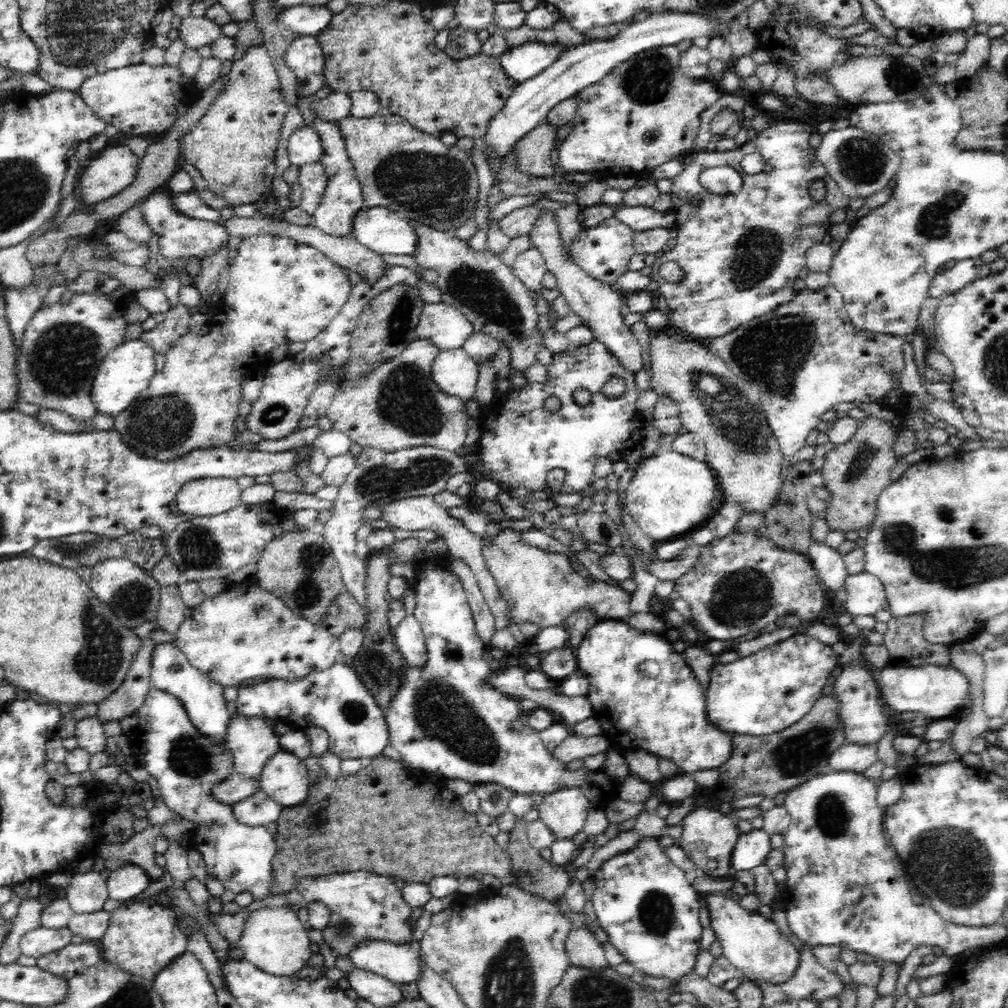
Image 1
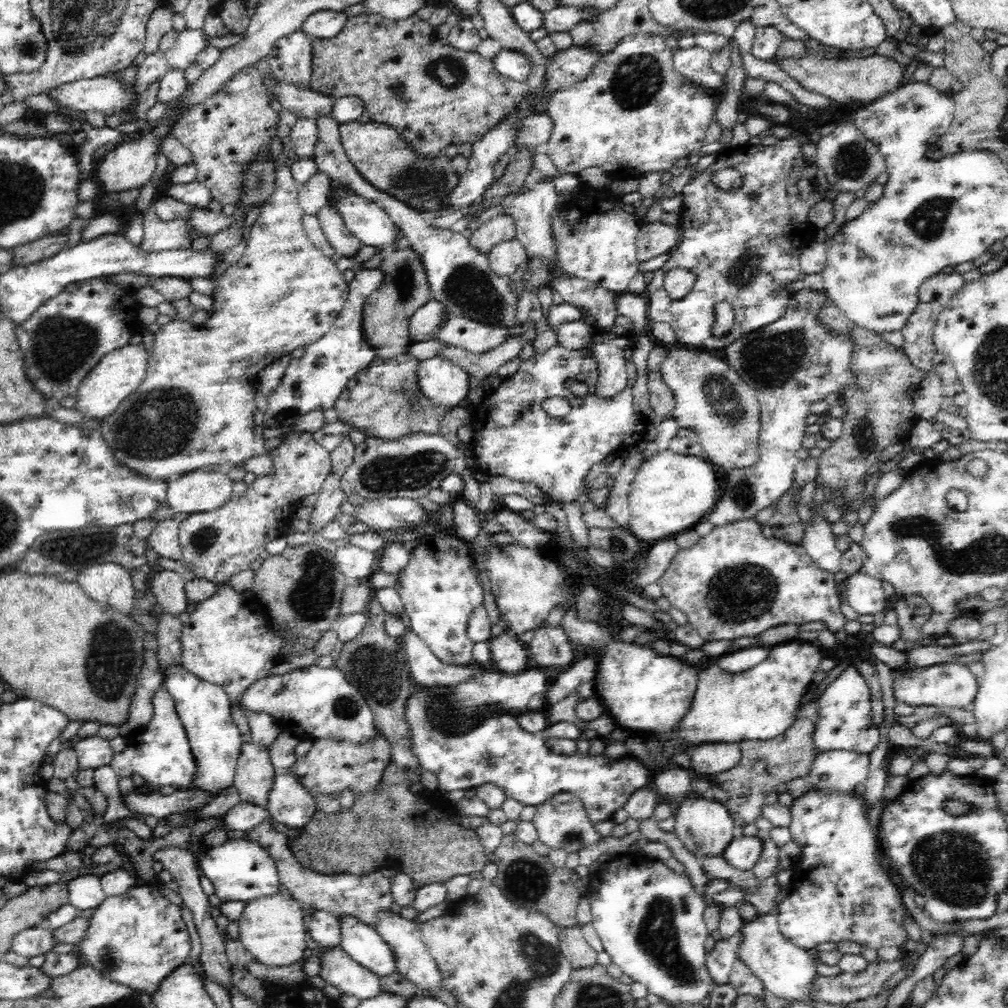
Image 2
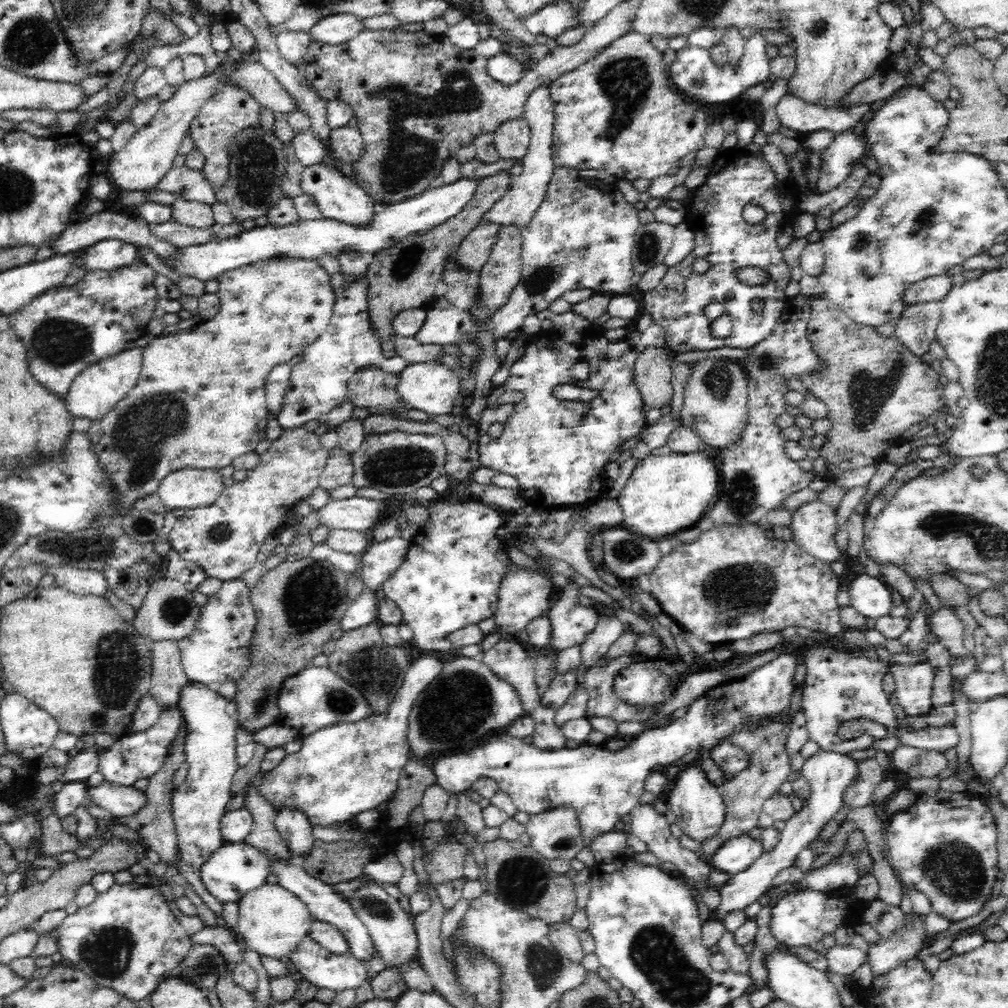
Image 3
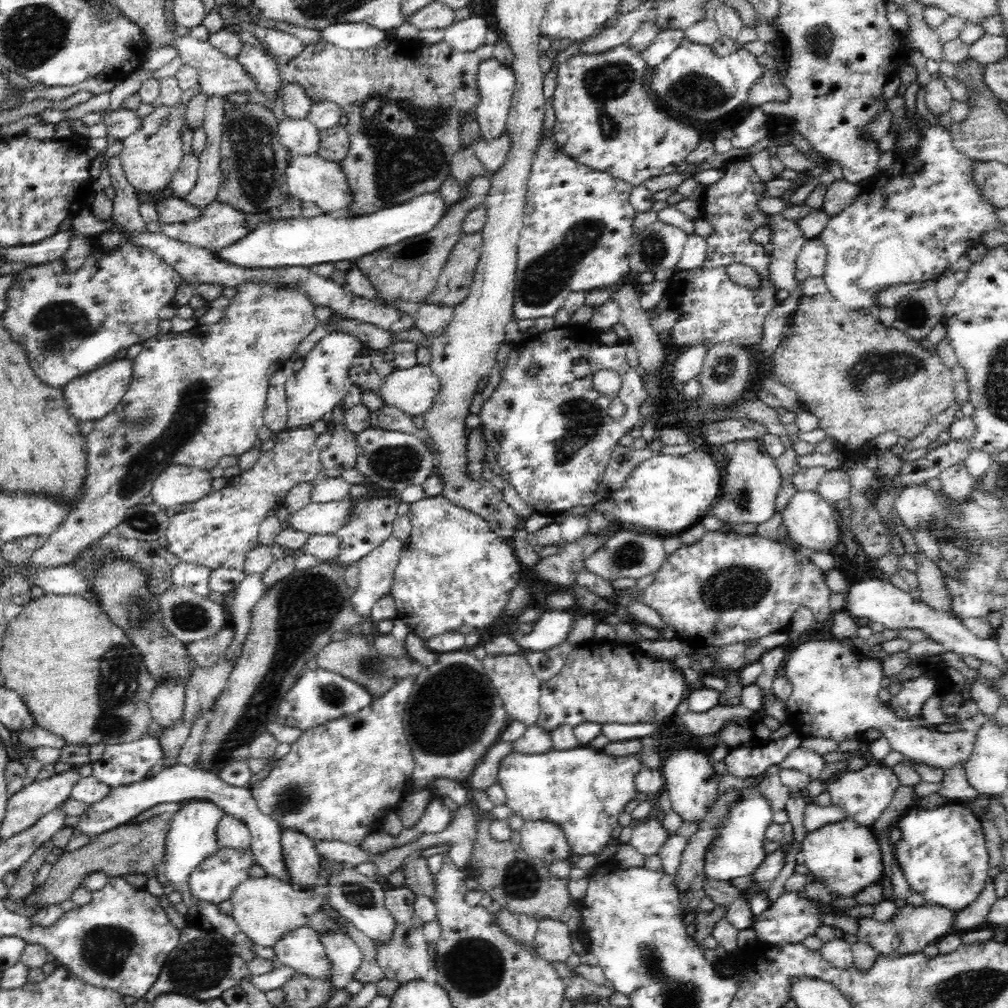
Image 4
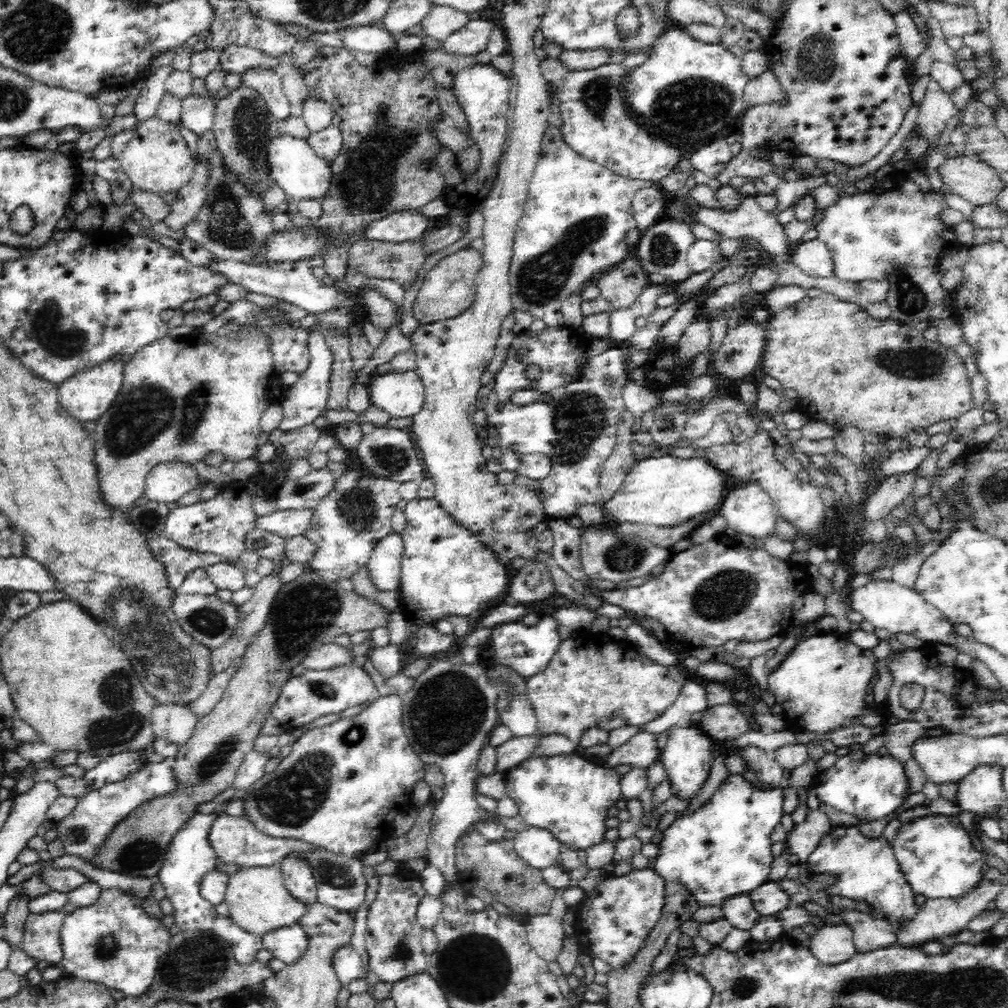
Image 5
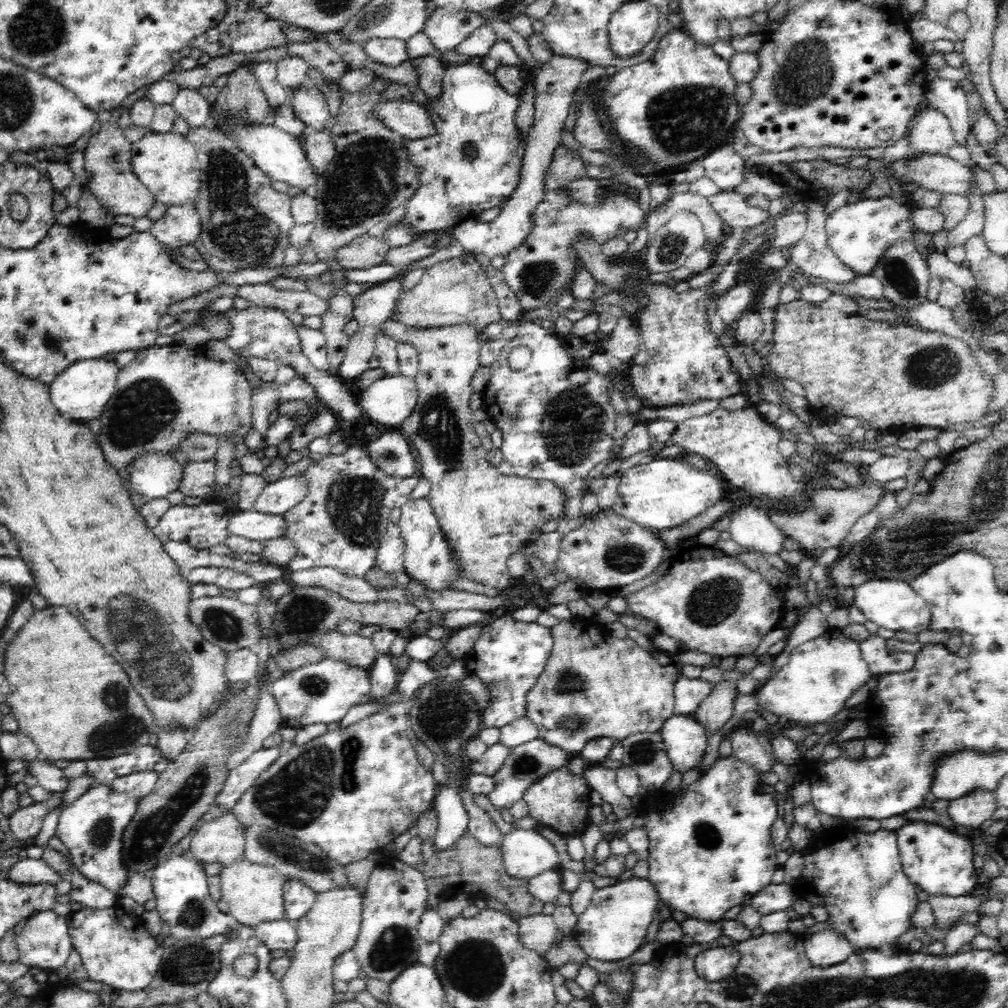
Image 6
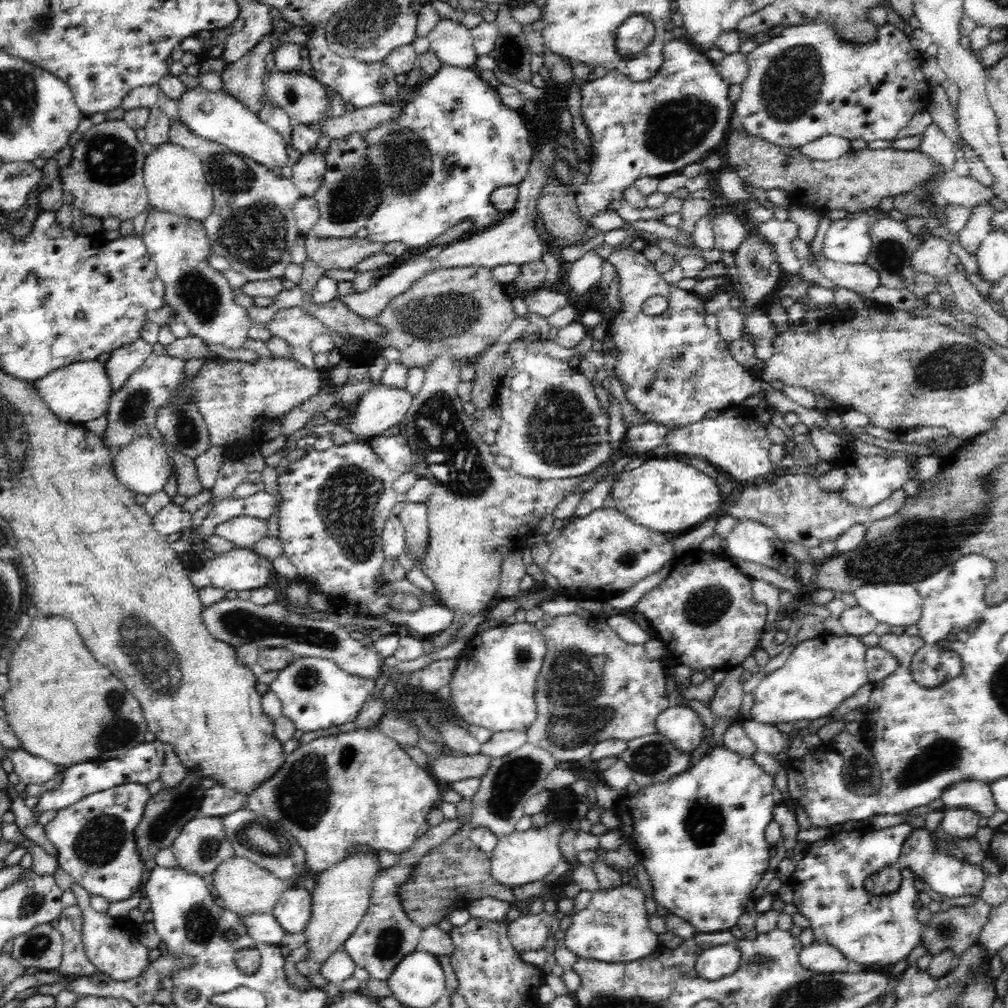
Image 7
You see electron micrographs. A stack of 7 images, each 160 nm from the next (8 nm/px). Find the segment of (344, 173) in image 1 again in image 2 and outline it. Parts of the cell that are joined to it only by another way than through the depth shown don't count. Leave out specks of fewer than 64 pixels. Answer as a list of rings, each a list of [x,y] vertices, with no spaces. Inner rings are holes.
[[[324,203],[317,218],[328,242],[336,249],[339,258],[343,256],[344,258],[352,258],[362,248],[360,241],[348,231],[332,204]]]

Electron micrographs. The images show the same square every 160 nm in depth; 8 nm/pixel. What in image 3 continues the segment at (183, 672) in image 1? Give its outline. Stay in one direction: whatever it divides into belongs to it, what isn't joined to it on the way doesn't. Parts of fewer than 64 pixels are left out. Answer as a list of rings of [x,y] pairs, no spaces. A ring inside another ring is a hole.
[[[188,681],[180,692],[178,709],[186,723],[185,755],[188,764],[186,780],[175,788],[171,798],[171,813],[175,828],[175,867],[189,882],[204,903],[222,916],[223,904],[208,894],[199,882],[200,868],[207,857],[212,856],[225,843],[221,833],[222,816],[226,803],[233,798],[232,781],[239,770],[236,759],[238,731],[234,731],[234,718],[226,714],[227,698],[217,692],[215,686]]]

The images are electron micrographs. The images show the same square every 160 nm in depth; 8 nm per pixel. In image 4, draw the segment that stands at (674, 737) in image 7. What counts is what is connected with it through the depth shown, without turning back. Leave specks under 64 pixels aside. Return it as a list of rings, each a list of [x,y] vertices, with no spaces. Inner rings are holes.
[[[676,748],[668,756],[662,756],[663,781],[668,788],[671,805],[674,812],[682,817],[684,822],[702,822],[709,808],[716,802],[721,776],[712,770],[708,762],[708,754],[694,748]]]

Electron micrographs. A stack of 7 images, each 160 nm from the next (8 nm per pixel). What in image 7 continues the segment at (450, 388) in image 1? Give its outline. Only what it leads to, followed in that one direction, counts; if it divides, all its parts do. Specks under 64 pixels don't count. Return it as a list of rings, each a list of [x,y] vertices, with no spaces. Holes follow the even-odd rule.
[[[380,383],[366,390],[356,403],[354,417],[347,425],[357,438],[372,440],[403,422],[413,396],[405,389],[394,389]]]

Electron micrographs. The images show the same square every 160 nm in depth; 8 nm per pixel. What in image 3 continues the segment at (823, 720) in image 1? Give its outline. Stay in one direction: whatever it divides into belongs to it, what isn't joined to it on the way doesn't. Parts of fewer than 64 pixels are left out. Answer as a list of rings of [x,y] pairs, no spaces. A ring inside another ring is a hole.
[[[774,721],[764,724],[754,730],[742,730],[730,736],[735,747],[741,748],[750,759],[750,768],[740,774],[728,776],[722,786],[718,786],[723,802],[726,805],[722,825],[719,826],[714,836],[700,841],[700,848],[696,854],[700,860],[712,857],[720,848],[723,841],[740,833],[748,833],[752,828],[758,827],[760,814],[763,812],[763,802],[774,796],[791,774],[790,756],[786,752],[786,740],[790,734],[790,722]]]

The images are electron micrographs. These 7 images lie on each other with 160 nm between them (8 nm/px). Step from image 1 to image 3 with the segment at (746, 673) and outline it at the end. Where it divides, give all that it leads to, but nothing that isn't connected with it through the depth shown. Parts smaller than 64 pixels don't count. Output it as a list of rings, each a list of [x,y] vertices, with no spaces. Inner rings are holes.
[[[796,651],[790,654],[782,653],[768,664],[752,670],[744,678],[714,686],[708,692],[700,694],[696,700],[692,700],[686,714],[674,718],[664,727],[642,731],[635,738],[630,738],[632,746],[628,744],[624,750],[619,750],[616,754],[608,749],[600,750],[600,746],[587,743],[580,744],[572,750],[568,747],[553,751],[540,750],[528,739],[513,737],[503,730],[470,747],[469,750],[440,756],[431,769],[437,777],[435,784],[444,788],[446,792],[458,793],[470,789],[471,785],[480,778],[488,778],[498,784],[500,791],[511,796],[515,810],[527,812],[530,816],[556,808],[574,809],[575,818],[578,818],[579,836],[582,842],[585,842],[585,846],[588,846],[590,842],[604,834],[613,835],[616,822],[621,820],[624,814],[629,814],[640,802],[646,778],[655,766],[654,762],[662,762],[662,765],[670,766],[691,750],[710,750],[724,739],[730,739],[730,736],[736,732],[760,728],[764,724],[778,720],[783,712],[788,712],[792,693],[796,688],[794,675],[798,664],[799,657]]]

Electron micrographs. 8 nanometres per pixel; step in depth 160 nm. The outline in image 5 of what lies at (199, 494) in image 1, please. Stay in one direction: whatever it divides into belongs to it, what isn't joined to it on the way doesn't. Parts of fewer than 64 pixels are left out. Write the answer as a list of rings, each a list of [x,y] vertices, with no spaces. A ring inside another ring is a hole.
[[[166,461],[150,469],[143,486],[143,496],[164,504],[177,501],[200,484],[198,472],[192,465]]]

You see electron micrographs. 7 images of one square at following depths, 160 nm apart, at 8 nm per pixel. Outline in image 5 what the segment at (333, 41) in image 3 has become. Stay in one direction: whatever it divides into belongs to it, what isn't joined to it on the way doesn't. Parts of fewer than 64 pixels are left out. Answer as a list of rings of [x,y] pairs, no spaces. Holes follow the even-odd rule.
[[[366,25],[342,28],[341,39],[347,48],[357,52],[393,52],[394,37],[382,26]]]

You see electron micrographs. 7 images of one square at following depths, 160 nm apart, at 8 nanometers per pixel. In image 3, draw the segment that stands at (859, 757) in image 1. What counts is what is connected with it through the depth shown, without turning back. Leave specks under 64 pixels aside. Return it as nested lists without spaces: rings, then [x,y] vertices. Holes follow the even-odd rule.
[[[818,749],[817,753],[807,758],[801,769],[801,775],[810,784],[811,795],[807,798],[806,807],[798,811],[781,831],[780,842],[768,852],[763,852],[760,858],[753,862],[745,871],[739,872],[723,884],[719,890],[721,903],[714,910],[714,920],[722,921],[725,916],[734,910],[745,910],[753,902],[756,902],[772,885],[776,874],[788,866],[794,865],[796,855],[806,848],[810,842],[820,834],[822,827],[842,809],[845,794],[852,791],[854,782],[859,778],[859,762],[850,757],[848,753],[828,752]]]

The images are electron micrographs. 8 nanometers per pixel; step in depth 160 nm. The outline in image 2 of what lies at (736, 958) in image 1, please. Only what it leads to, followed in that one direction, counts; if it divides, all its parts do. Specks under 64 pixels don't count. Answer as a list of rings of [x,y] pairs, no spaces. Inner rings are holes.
[[[777,912],[759,915],[756,920],[742,921],[739,932],[741,932],[742,942],[738,947],[736,958],[740,957],[749,965],[750,970],[762,981],[767,992],[772,992],[776,997],[789,1001],[814,1000],[812,997],[812,994],[816,992],[814,980],[818,974],[814,959],[810,957],[806,949],[783,938],[778,930]]]

